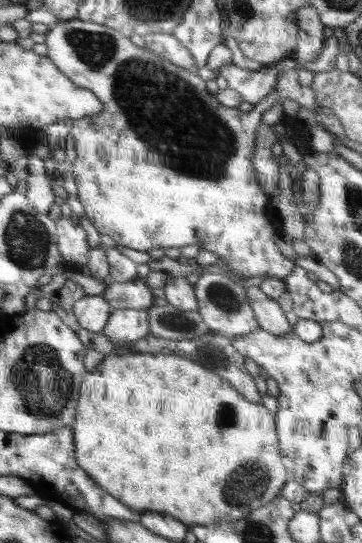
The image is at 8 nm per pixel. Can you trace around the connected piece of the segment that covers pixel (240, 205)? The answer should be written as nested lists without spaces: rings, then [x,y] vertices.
[[[71,19],[68,21],[58,21],[46,34],[47,57],[63,73],[68,76],[77,86],[90,90],[103,105],[103,110],[99,114],[92,114],[85,119],[79,119],[70,124],[70,137],[73,138],[77,156],[70,166],[78,188],[78,198],[85,208],[87,218],[93,226],[101,233],[111,236],[116,244],[133,248],[133,250],[148,251],[152,248],[173,248],[184,246],[195,246],[200,250],[215,252],[220,265],[224,265],[228,270],[242,274],[242,276],[267,276],[283,279],[294,269],[295,264],[286,258],[275,243],[275,236],[282,230],[282,222],[278,215],[273,212],[269,197],[263,193],[256,179],[256,170],[253,168],[253,155],[256,142],[255,131],[260,125],[261,116],[270,109],[277,99],[279,92],[276,87],[260,103],[254,104],[249,112],[240,112],[238,107],[229,108],[223,106],[215,95],[207,90],[206,81],[201,79],[195,69],[186,69],[177,66],[158,54],[139,47],[132,43],[129,37],[123,36],[114,28],[91,21]]]

